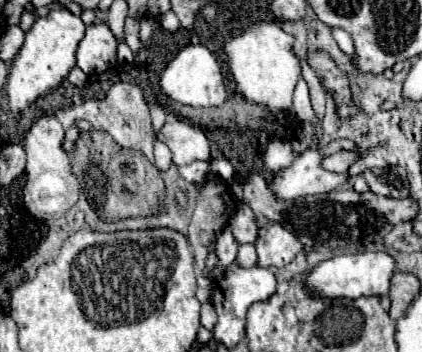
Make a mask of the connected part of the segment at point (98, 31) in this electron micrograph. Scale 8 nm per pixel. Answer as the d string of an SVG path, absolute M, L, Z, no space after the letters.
M105 22L87 26L87 34L77 48L77 66L85 74L101 74L115 64L117 46L119 40Z

